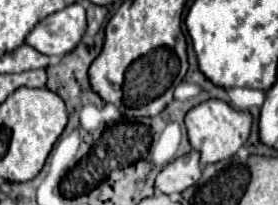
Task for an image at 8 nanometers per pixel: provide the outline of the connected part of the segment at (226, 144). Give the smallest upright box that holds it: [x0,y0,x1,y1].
[185,99,251,165]

